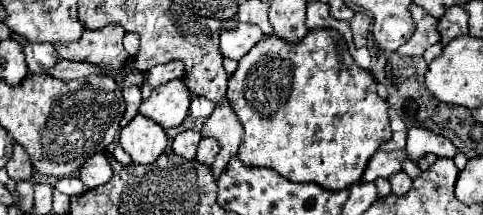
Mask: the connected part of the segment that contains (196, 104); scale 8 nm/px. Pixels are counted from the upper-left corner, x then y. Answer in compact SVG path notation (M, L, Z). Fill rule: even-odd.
M193 96L189 114L193 118L209 118L211 112L213 112L213 108L215 108L215 104L209 102L209 100L205 100L205 96Z

